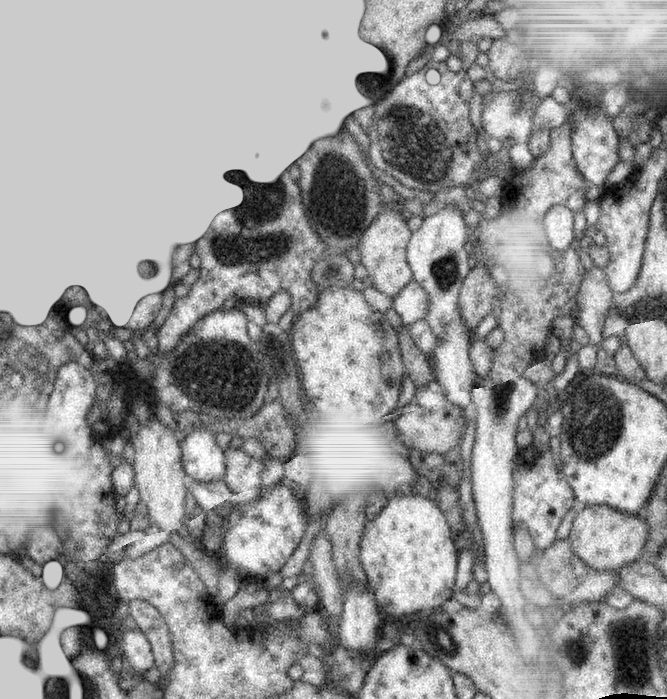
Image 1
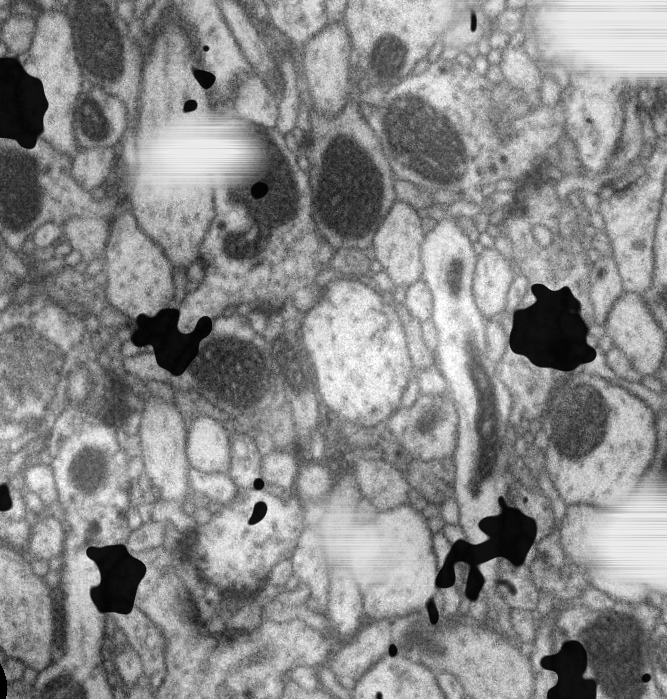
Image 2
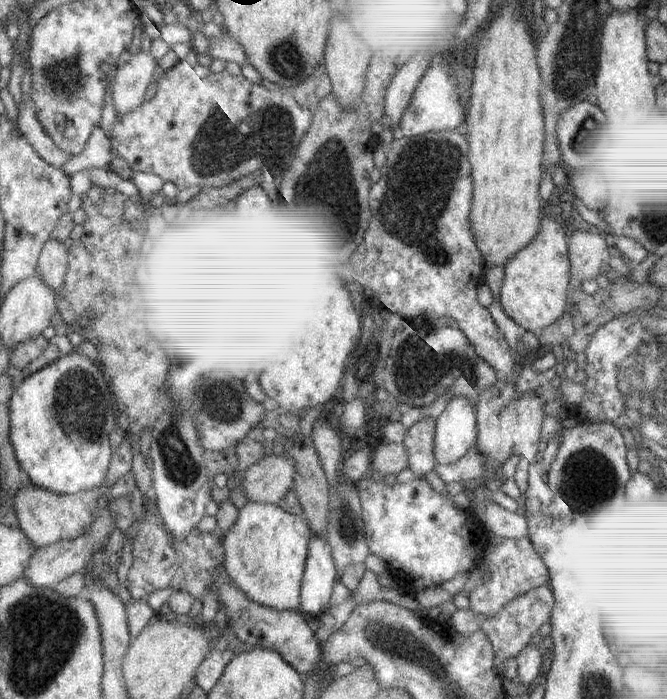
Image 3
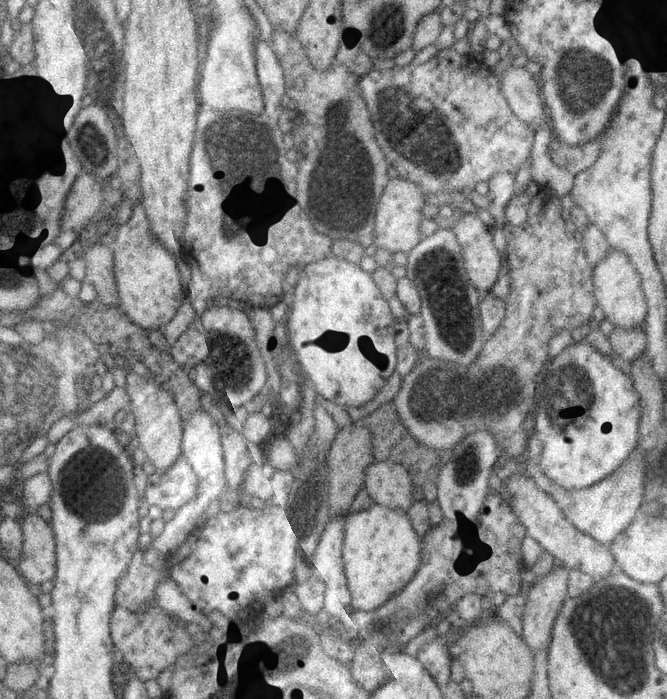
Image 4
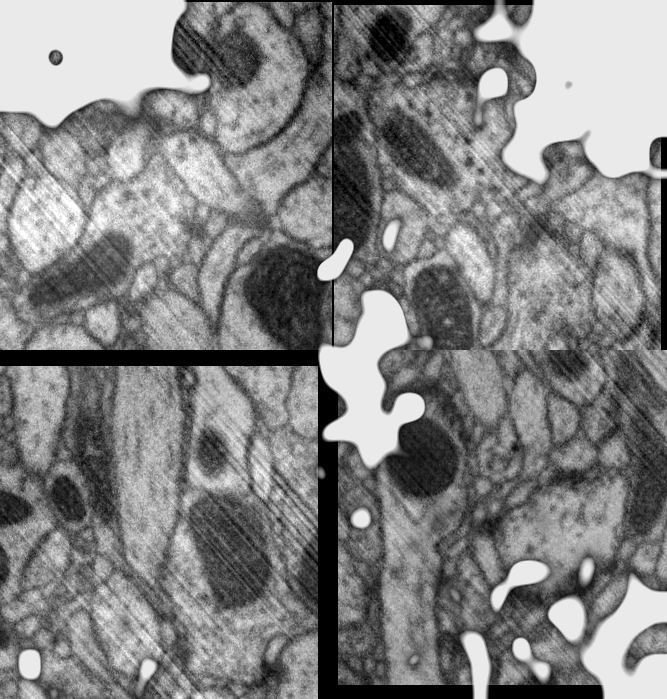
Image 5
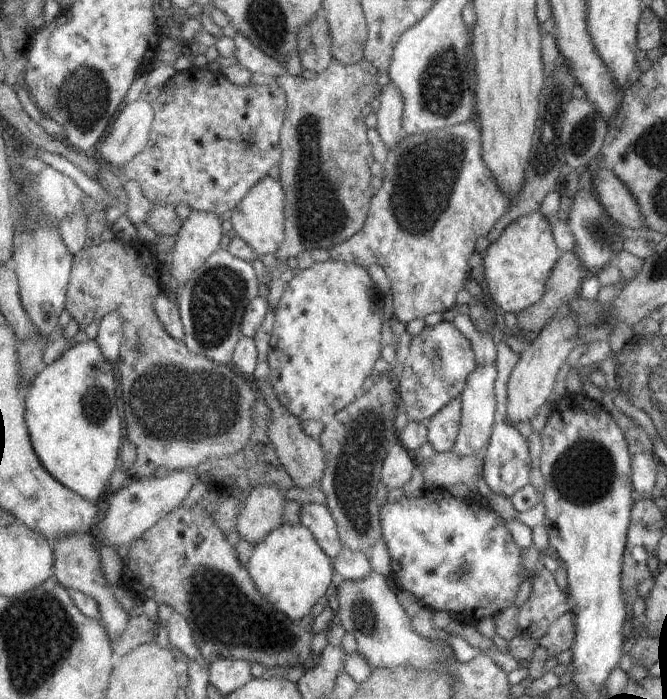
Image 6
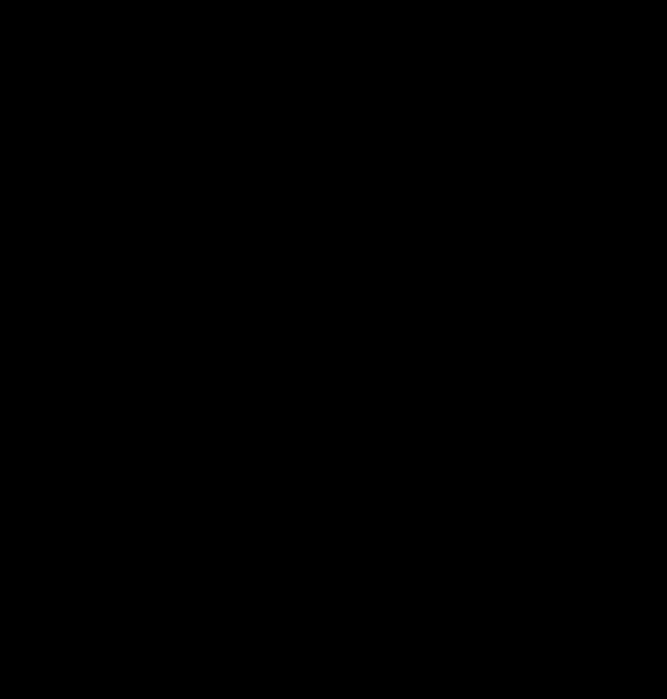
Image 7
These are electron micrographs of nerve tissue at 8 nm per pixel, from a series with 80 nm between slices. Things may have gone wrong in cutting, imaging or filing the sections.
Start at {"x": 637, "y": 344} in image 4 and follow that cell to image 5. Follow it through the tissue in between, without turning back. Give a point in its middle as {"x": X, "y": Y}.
{"x": 637, "y": 347}

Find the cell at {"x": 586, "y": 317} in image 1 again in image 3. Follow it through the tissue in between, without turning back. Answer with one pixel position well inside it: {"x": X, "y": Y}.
{"x": 53, "y": 261}

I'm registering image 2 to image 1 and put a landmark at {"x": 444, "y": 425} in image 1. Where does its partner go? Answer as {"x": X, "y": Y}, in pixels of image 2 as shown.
{"x": 433, "y": 430}

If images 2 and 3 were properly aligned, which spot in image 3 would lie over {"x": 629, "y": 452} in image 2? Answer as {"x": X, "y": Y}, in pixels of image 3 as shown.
{"x": 28, "y": 441}

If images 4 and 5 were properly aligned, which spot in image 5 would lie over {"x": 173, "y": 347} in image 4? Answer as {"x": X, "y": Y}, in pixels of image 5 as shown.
{"x": 150, "y": 698}

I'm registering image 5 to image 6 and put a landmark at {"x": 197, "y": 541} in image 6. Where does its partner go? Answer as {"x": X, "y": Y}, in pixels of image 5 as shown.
{"x": 133, "y": 193}

